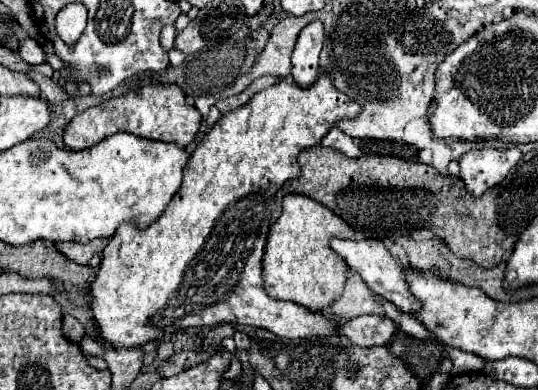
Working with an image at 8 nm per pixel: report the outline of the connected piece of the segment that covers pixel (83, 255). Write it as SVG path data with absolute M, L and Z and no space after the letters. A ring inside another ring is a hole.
M92 240L88 244L76 244L76 242L58 242L56 244L58 250L68 256L70 260L74 260L76 264L88 264L90 258L96 252L102 252L106 246L106 240Z

